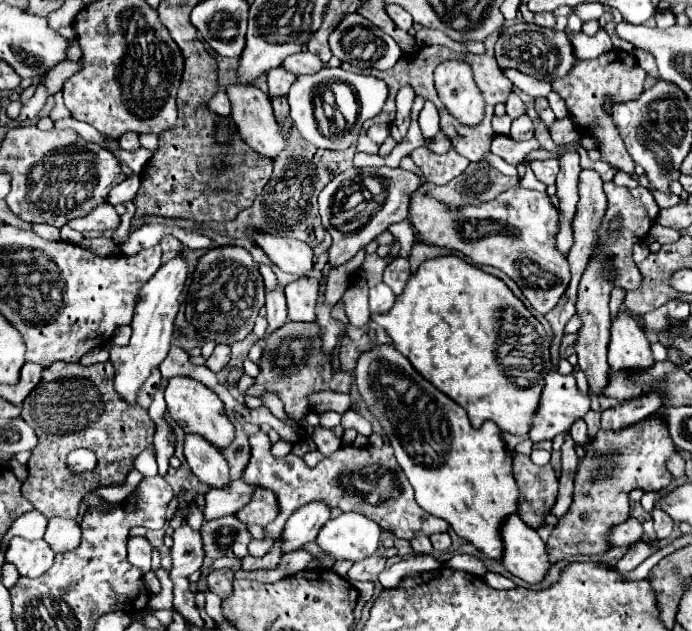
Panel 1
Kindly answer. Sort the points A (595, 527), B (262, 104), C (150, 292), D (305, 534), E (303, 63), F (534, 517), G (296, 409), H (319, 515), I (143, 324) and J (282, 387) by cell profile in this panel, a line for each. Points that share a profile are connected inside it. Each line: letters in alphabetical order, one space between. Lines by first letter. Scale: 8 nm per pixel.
A
B
C I
D H
E
F
G J

